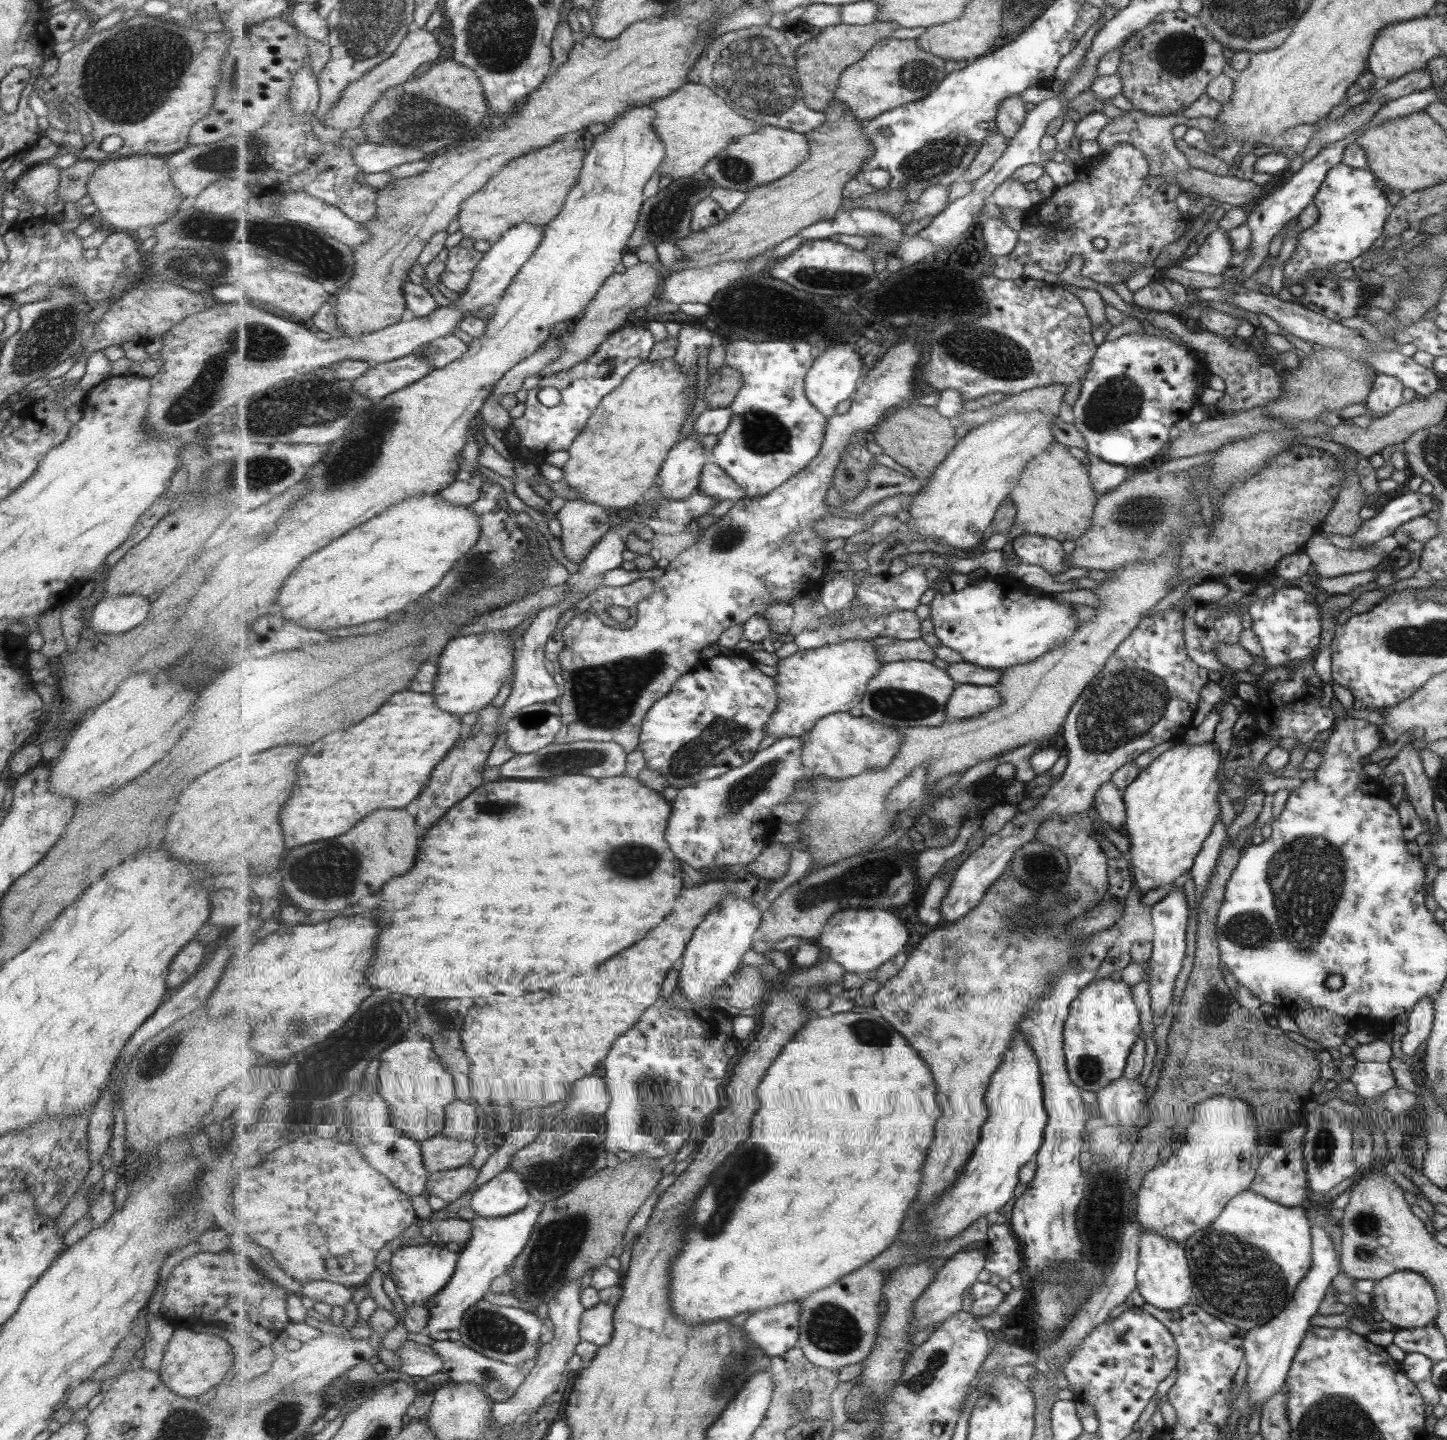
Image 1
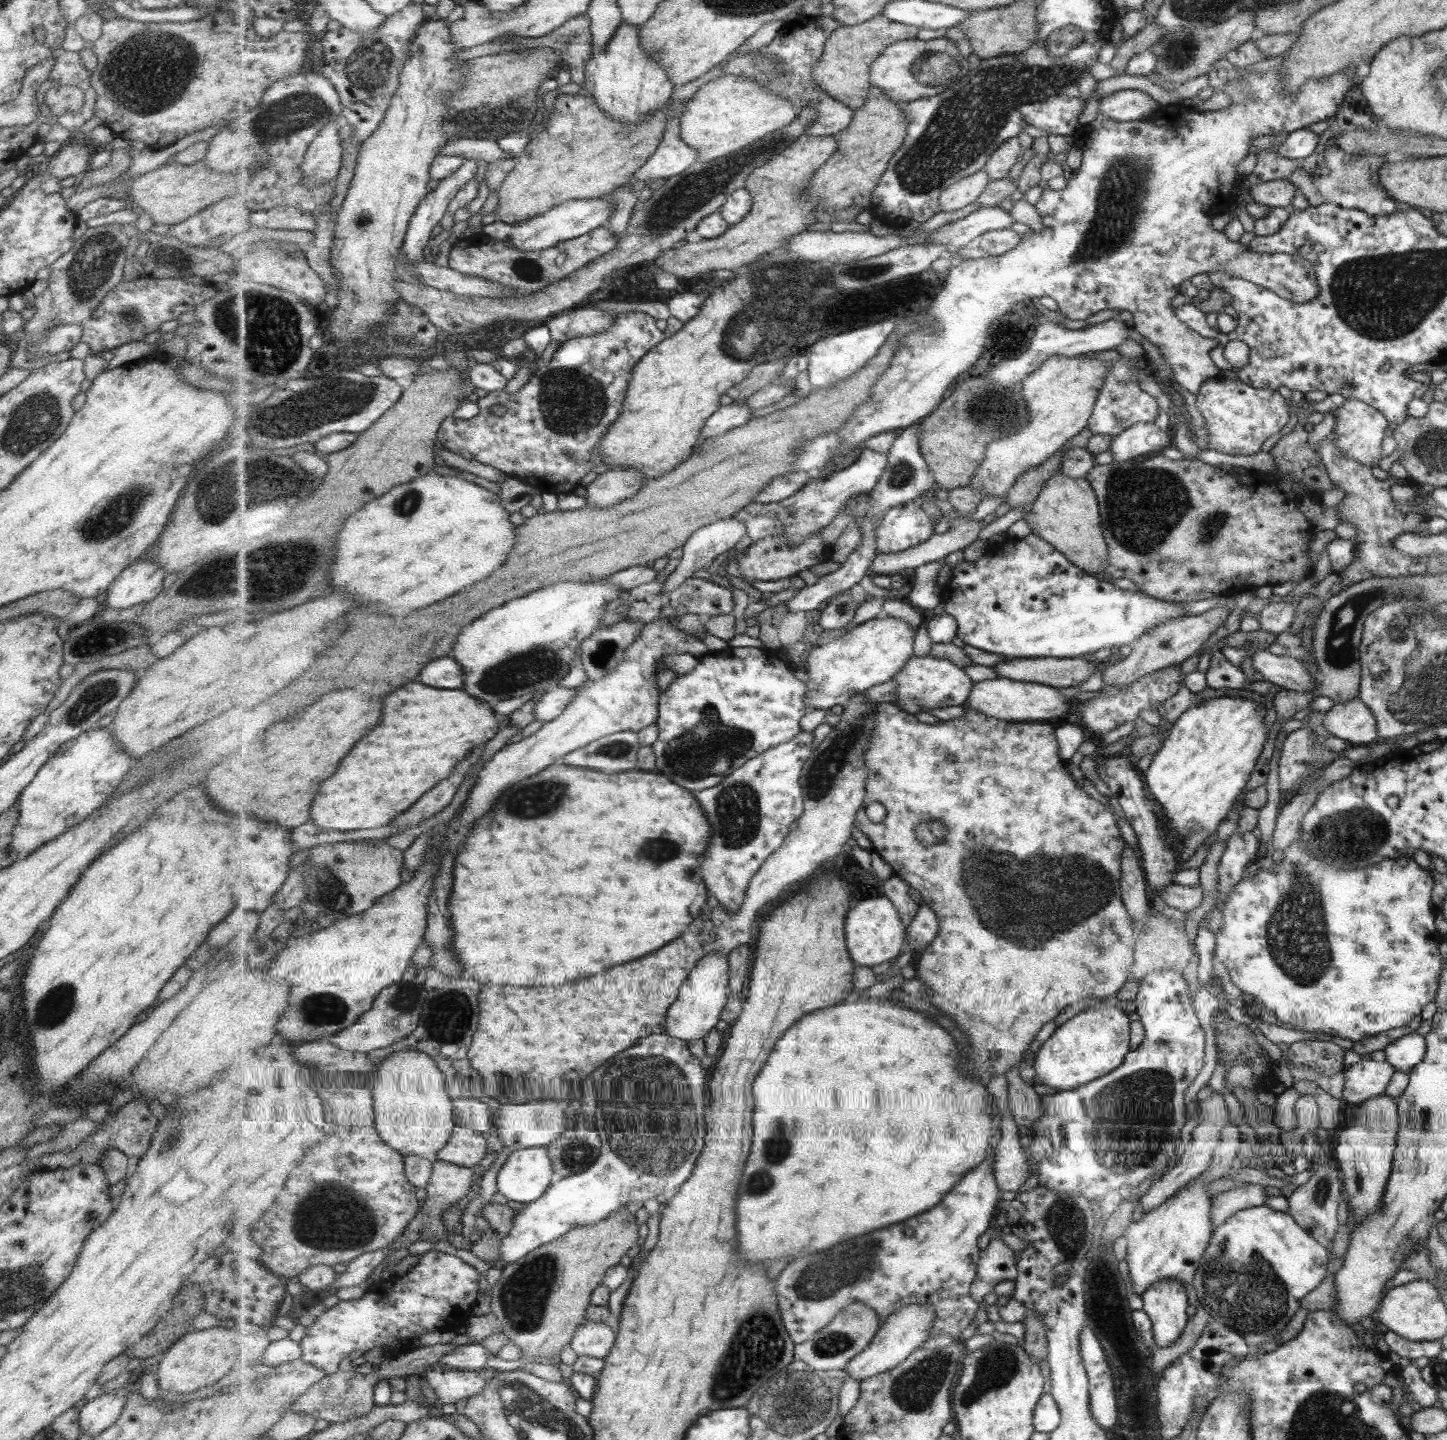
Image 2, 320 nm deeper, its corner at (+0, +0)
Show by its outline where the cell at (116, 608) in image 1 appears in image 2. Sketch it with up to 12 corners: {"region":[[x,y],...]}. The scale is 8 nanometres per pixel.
{"region":[[137,559],[106,590],[106,608],[147,603],[165,569]]}

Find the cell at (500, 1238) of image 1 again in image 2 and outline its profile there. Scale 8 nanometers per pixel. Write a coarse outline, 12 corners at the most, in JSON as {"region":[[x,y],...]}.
{"region":[[666,1026],[593,1074],[600,1157],[517,1210],[497,1266],[672,1199],[707,1076]]}

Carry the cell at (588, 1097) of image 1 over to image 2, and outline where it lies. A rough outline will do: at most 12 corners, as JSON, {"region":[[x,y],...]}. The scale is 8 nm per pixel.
{"region":[[569,1099],[501,1105],[494,1114],[512,1152],[565,1132]]}

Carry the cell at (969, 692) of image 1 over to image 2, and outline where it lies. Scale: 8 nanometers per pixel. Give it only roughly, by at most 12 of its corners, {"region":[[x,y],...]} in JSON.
{"region":[[976,682],[967,705],[1011,722],[1048,722],[1073,708],[1055,688]]}

